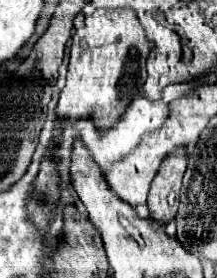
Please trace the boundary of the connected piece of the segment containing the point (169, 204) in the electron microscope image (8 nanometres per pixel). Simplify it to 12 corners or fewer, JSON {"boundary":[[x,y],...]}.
{"boundary":[[185,150],[161,164],[147,198],[149,218],[167,224],[179,206]]}

